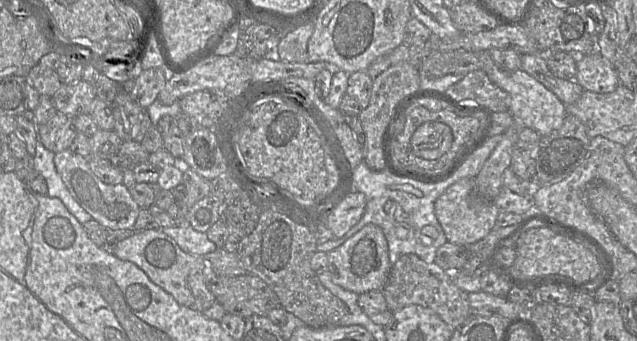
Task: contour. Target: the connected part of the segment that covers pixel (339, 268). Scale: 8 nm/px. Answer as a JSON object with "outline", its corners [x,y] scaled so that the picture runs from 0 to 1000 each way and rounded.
{"outline":[[[576,657],[537,718],[515,745],[515,792],[521,824],[542,850],[562,865],[586,850],[600,850],[606,833],[614,774],[611,724],[601,674],[590,657]]]}

